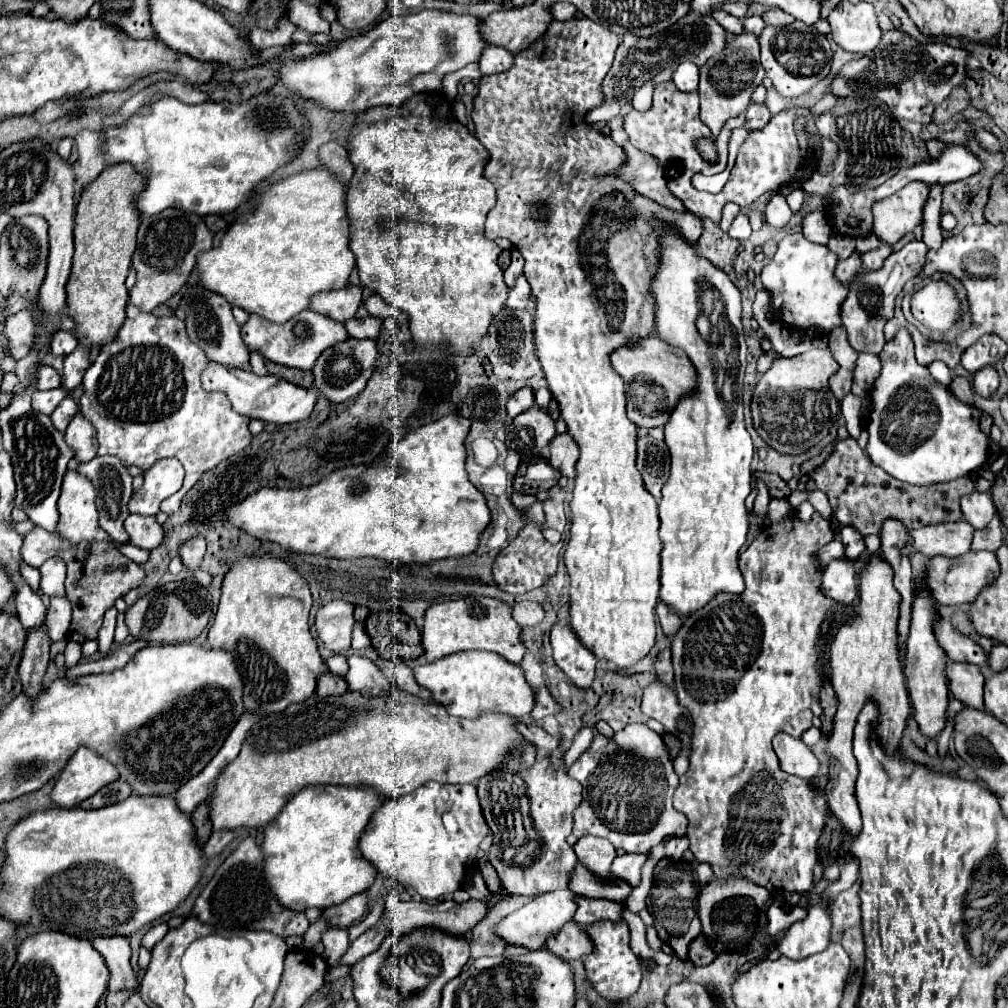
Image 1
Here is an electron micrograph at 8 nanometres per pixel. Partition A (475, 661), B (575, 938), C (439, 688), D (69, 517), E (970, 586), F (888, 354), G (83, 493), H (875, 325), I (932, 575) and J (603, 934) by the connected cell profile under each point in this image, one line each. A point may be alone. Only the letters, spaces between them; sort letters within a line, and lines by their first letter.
A C
B
D G
E I
F
H
J

